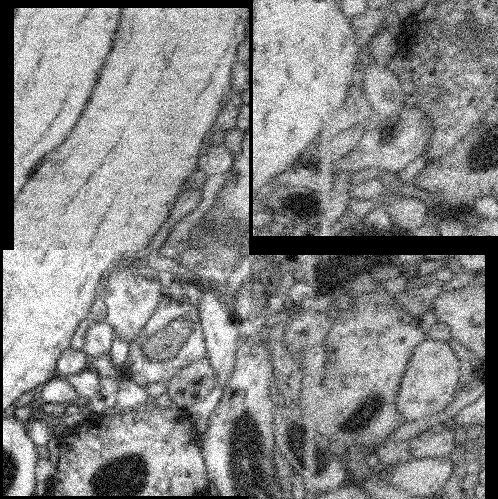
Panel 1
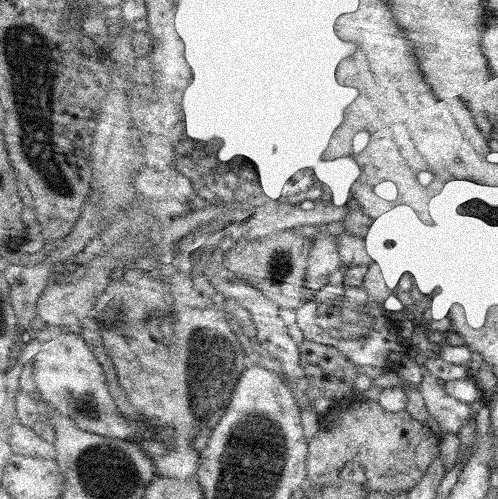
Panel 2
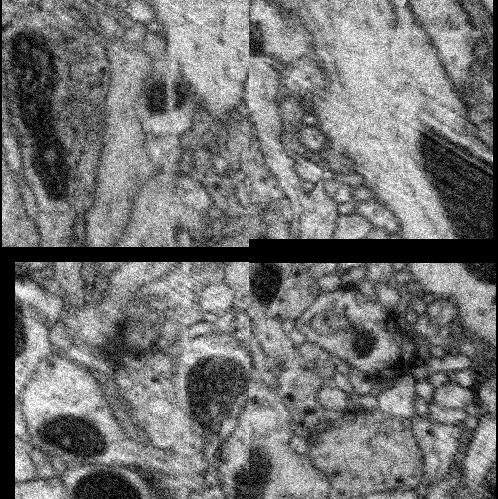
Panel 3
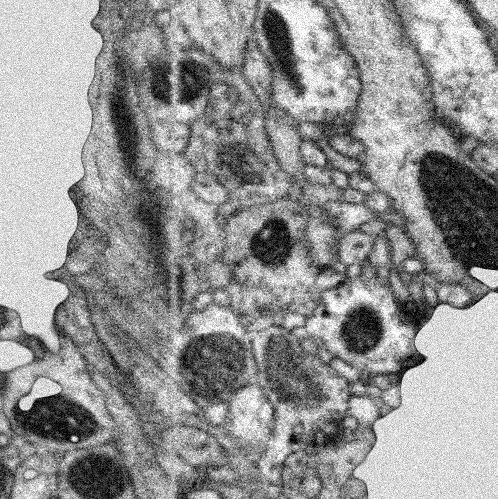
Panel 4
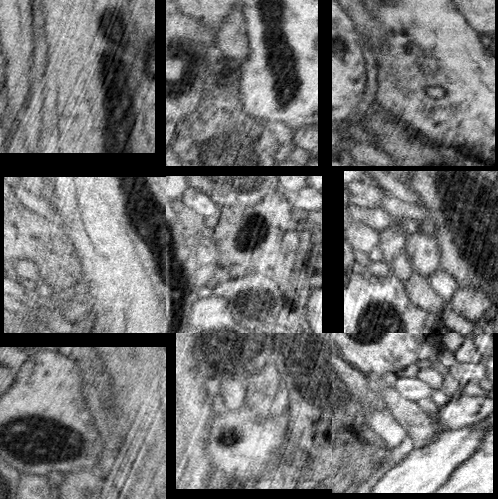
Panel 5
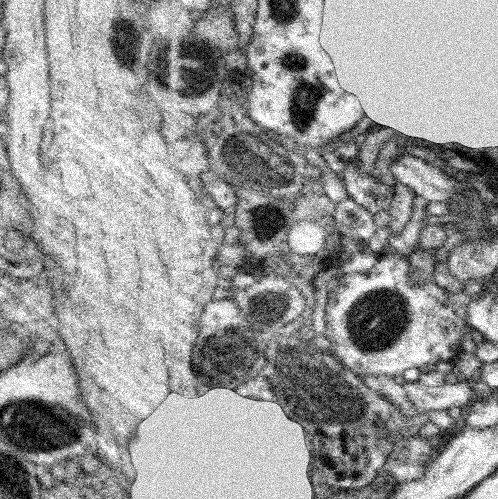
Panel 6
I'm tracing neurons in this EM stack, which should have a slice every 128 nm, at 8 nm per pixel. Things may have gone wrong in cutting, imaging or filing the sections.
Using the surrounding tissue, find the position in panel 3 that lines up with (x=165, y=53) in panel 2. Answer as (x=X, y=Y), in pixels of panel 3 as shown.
(x=170, y=56)

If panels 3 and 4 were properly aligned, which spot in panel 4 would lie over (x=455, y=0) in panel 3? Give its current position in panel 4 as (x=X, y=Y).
(x=456, y=22)

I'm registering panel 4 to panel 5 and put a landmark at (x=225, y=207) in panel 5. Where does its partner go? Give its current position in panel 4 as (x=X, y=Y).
(x=243, y=198)

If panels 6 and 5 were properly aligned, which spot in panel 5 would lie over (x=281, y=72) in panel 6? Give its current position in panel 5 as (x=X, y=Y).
(x=272, y=64)

